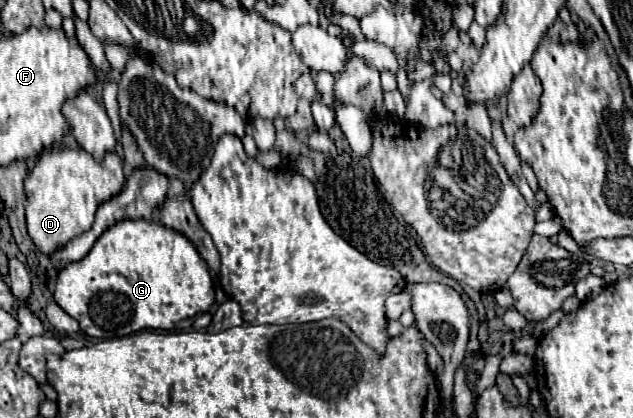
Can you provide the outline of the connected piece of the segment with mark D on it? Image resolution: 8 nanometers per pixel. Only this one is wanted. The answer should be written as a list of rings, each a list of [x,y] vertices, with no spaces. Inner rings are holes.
[[[55,150],[43,152],[25,178],[25,212],[27,212],[27,232],[45,256],[51,256],[55,250],[63,248],[71,238],[87,232],[93,224],[97,206],[107,202],[111,196],[119,194],[125,184],[123,160],[111,152],[103,162],[95,162],[85,150]],[[77,178],[79,178],[79,196],[77,196]]]

